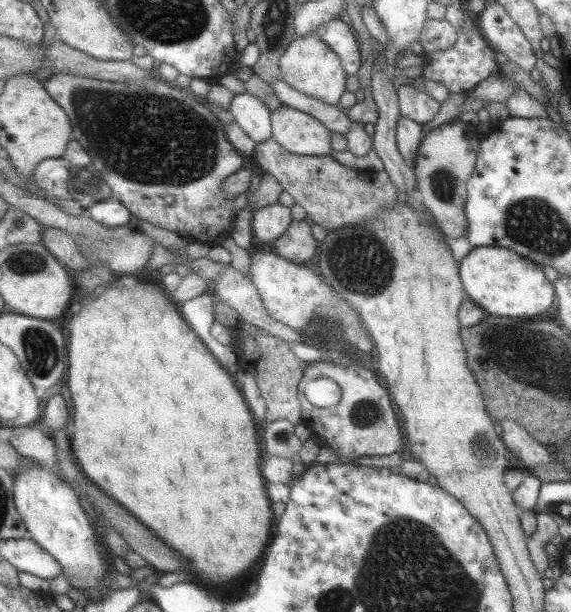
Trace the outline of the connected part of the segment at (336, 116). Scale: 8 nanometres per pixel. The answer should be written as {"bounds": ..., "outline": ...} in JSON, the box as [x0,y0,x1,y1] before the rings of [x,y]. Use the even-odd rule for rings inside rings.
{"bounds":[270,78,351,134],"outline":[[[281,78],[270,83],[270,87],[274,90],[278,99],[281,99],[280,103],[282,105],[292,107],[314,117],[331,133],[346,134],[348,132],[351,120],[345,113],[342,113],[341,108],[337,105],[328,105],[328,103],[322,103],[320,100],[300,93],[292,89]]]}

